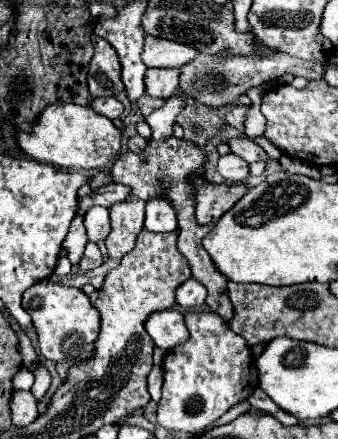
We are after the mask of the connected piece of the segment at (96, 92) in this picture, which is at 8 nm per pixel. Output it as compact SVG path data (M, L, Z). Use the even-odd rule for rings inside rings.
M93 36L93 46L95 46L95 56L91 58L89 76L87 76L89 92L93 98L117 96L125 88L121 82L121 64L117 52L107 40L99 36Z

